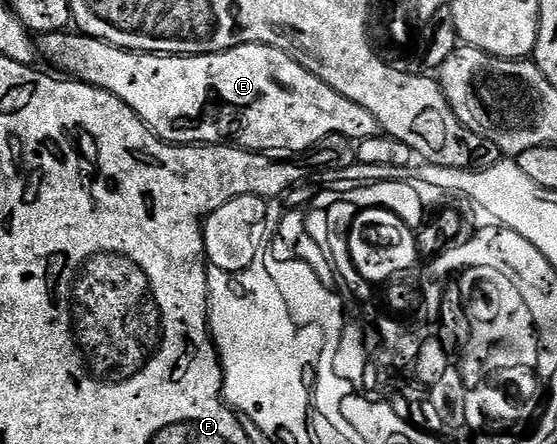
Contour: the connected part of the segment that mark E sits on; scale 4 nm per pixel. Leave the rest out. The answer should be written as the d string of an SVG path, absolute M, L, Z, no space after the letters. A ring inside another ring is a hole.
M63 32L41 35L40 54L43 59L47 58L55 66L55 68L53 67L55 71L63 70L63 72L58 72L69 76L71 79L86 82L90 86L112 92L120 100L124 100L124 104L128 104L128 108L132 108L136 112L136 116L140 116L140 120L144 120L147 128L163 142L195 144L203 143L208 138L238 138L238 142L246 142L246 146L285 146L292 149L294 154L298 154L302 146L310 146L310 142L317 145L318 142L323 140L324 136L329 134L339 134L351 140L376 138L380 134L378 121L374 119L372 112L360 108L360 104L340 96L332 88L328 88L328 84L324 84L324 80L320 80L314 74L307 72L292 56L288 56L282 50L277 50L274 46L261 46L259 42L247 46L237 46L219 54L188 54L185 56L180 54L143 54L137 50L122 50L118 46L113 46L110 42L105 42L99 38L89 38L81 32Z

